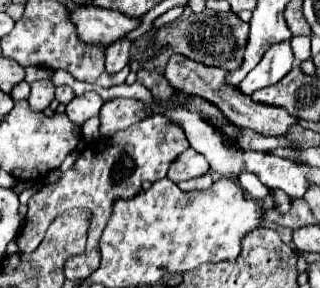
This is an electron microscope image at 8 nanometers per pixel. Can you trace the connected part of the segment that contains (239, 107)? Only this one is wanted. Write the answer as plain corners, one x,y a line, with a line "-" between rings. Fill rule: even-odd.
172,54
166,66
164,76
168,78
168,82
184,94
196,94
212,104
216,104
230,122
234,122
236,126
242,128
250,128
262,136
282,136
286,134
286,130
296,124
298,120
294,116
290,116
284,108
276,108
276,106
264,106
262,102
252,102
248,94
240,94
236,90
236,86
224,86
224,78
228,76
228,70
222,68
212,68
212,66
204,66
198,62
192,62
190,58
184,58
182,54

